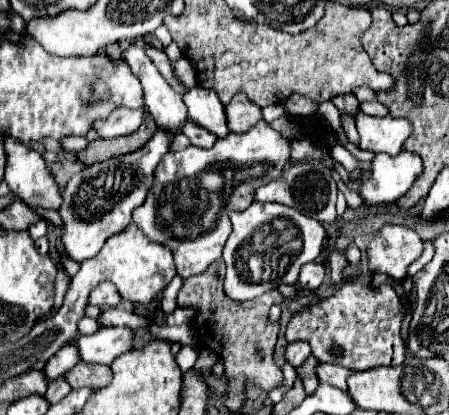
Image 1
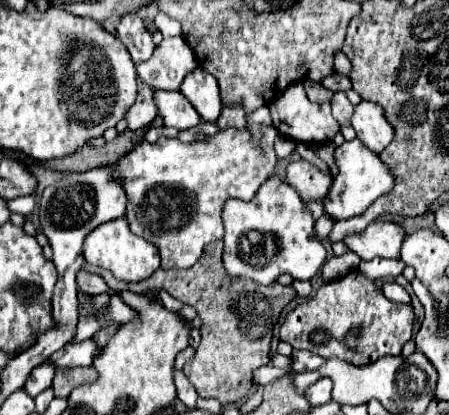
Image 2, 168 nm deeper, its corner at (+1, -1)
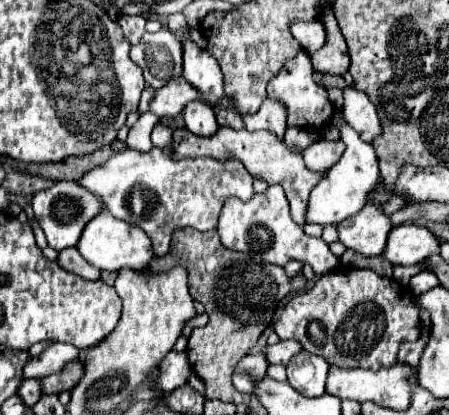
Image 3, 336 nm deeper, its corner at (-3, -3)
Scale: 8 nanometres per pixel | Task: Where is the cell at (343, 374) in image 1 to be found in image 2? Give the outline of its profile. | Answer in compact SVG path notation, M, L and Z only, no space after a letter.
M294 349L290 359L292 359L290 367L296 369L298 373L300 371L314 371L324 363L324 359L320 359L320 355L316 355L316 353L308 351L308 349Z

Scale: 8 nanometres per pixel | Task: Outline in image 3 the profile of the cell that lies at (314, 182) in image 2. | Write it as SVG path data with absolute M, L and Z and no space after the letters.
M318 141L314 145L310 145L302 155L304 155L304 163L310 171L320 171L324 173L326 169L330 169L342 155L344 151L344 143L330 143L330 141Z

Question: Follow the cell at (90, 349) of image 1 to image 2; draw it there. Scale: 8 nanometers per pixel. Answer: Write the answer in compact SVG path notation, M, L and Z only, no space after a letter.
M88 339L58 349L48 357L48 361L54 363L56 367L84 367L84 365L92 365L92 357L96 353L98 353L98 345L92 339Z

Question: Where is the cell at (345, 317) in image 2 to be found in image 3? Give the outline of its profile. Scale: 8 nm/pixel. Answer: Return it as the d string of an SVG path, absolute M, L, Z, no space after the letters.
M338 267L320 277L320 281L306 293L292 297L276 323L276 333L280 339L298 341L304 351L320 355L330 365L338 367L362 367L362 369L380 369L396 363L396 355L402 343L416 341L420 337L420 319L418 309L412 301L412 291L398 285L388 277L380 277L370 269L356 267Z

